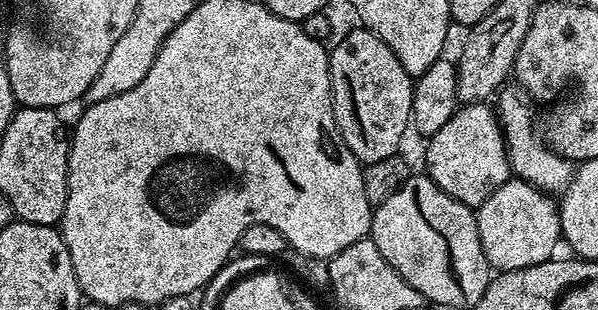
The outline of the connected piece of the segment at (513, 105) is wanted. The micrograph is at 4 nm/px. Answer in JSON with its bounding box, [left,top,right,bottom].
[497,89,573,192]

